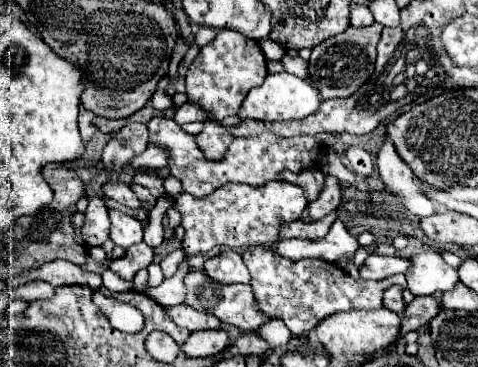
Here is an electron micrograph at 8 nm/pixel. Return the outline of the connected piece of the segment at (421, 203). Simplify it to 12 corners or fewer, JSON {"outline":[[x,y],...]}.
{"outline":[[392,142],[382,144],[376,166],[390,194],[418,218],[434,214],[410,166]]}

